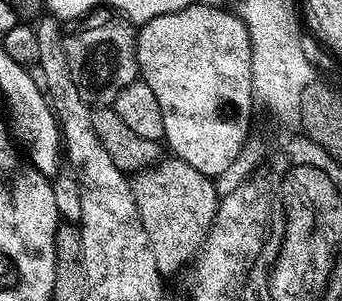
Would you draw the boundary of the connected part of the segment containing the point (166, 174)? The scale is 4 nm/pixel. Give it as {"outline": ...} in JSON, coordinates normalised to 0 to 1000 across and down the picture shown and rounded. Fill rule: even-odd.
{"outline":[[[512,525],[471,528],[433,558],[412,561],[389,588],[386,641],[398,661],[404,711],[415,724],[415,751],[427,764],[439,817],[456,811],[444,841],[471,910],[515,904],[553,874],[538,850],[503,850],[503,837],[491,837],[491,850],[468,850],[468,837],[480,837],[480,811],[526,811],[526,824],[550,824],[561,854],[582,837],[629,724],[637,641],[623,611],[623,588],[567,565],[556,538]],[[550,704],[561,704],[573,757],[550,757],[550,744],[538,744],[538,757],[515,757],[503,731],[515,731],[515,718],[526,718],[526,731],[550,731]]]}

